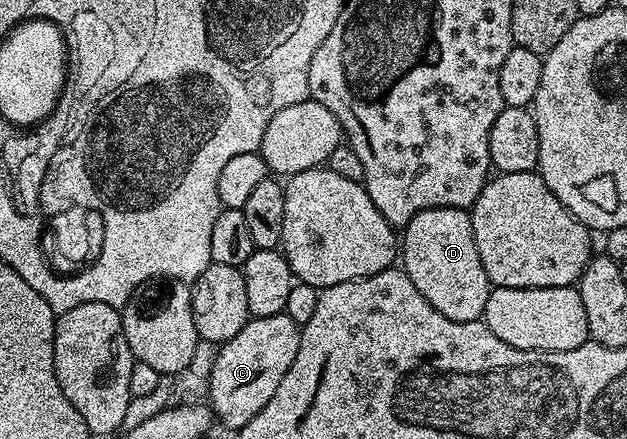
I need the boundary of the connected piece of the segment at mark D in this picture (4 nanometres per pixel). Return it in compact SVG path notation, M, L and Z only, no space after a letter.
M465 208L420 210L400 232L400 267L412 278L412 286L452 322L482 320L491 282L480 262L470 213Z

